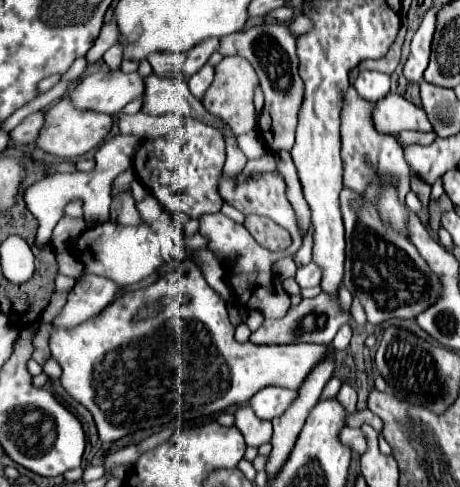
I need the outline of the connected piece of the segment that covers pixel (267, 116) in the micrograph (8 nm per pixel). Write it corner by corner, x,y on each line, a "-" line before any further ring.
265,22
257,24
245,32
235,32
231,36
221,38
219,52
223,56
243,56
251,62
257,72
259,84
265,92
265,106
261,110
259,130
261,136
271,152
277,150
291,150
295,142
295,126
297,126
297,110
299,102
303,100
303,82
297,74
297,54
295,54
295,38
285,24
279,22

